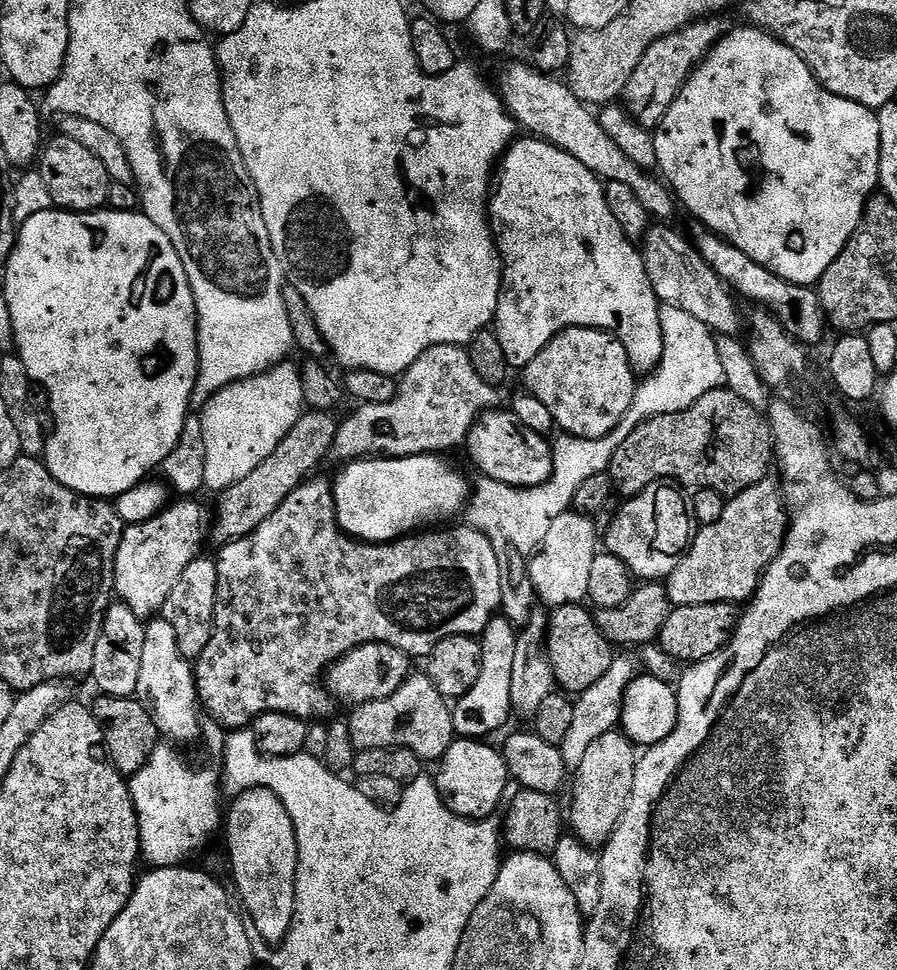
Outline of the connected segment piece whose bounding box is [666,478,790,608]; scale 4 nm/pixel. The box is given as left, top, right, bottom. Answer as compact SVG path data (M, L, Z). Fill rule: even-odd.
M765 478L760 483L747 488L746 491L731 497L724 505L722 518L718 518L718 522L713 524L703 525L693 535L687 552L678 562L676 569L668 575L666 581L669 601L675 607L702 606L703 604L736 606L739 605L739 600L748 602L755 596L768 565L780 551L790 519L781 489L777 485L775 488L770 481L771 479Z

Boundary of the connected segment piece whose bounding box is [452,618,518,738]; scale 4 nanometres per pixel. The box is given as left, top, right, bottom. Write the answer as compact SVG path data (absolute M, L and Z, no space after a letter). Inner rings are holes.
M494 618L479 633L480 641L480 669L478 682L470 686L470 690L455 701L452 708L452 721L456 736L460 738L488 738L491 732L496 732L504 723L512 709L510 702L510 666L514 664L514 650L516 649L517 629L512 629L508 620Z

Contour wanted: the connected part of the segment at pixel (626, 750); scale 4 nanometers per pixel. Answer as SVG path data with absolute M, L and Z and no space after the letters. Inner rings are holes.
M616 730L602 734L590 746L585 747L582 758L574 765L574 775L570 780L572 801L568 808L566 804L567 827L568 824L572 827L569 828L571 835L581 844L596 850L607 844L614 834L616 824L628 804L637 759L638 752L632 741Z

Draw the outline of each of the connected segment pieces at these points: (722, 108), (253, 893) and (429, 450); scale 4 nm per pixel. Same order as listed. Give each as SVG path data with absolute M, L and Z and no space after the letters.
M747 27L736 28L733 32L731 29L718 43L713 44L676 95L666 118L662 118L662 122L654 129L652 141L656 151L656 168L664 171L663 179L670 185L675 199L683 207L685 204L700 219L697 221L703 227L723 240L729 240L735 248L742 250L742 254L746 254L754 262L758 262L758 266L770 270L778 278L800 284L800 252L842 254L846 242L864 216L864 207L877 191L880 182L880 118L873 109L826 91L809 64L777 36L771 36L762 28Z
M251 788L239 793L232 805L227 805L226 815L222 820L222 836L228 847L228 864L232 867L232 880L236 883L236 892L244 903L242 912L250 921L251 927L256 927L255 935L265 940L271 946L279 945L288 936L292 924L292 914L296 905L296 862L298 846L296 835L290 822L290 816L282 806L279 798L268 788Z
M443 344L430 346L415 362L399 377L396 393L390 402L362 404L353 416L339 421L336 436L332 439L330 451L339 462L367 460L369 458L395 458L397 456L431 456L448 454L451 448L465 443L468 431L482 413L495 409L500 400L498 388L487 385L478 376L468 357L467 347L459 344Z

